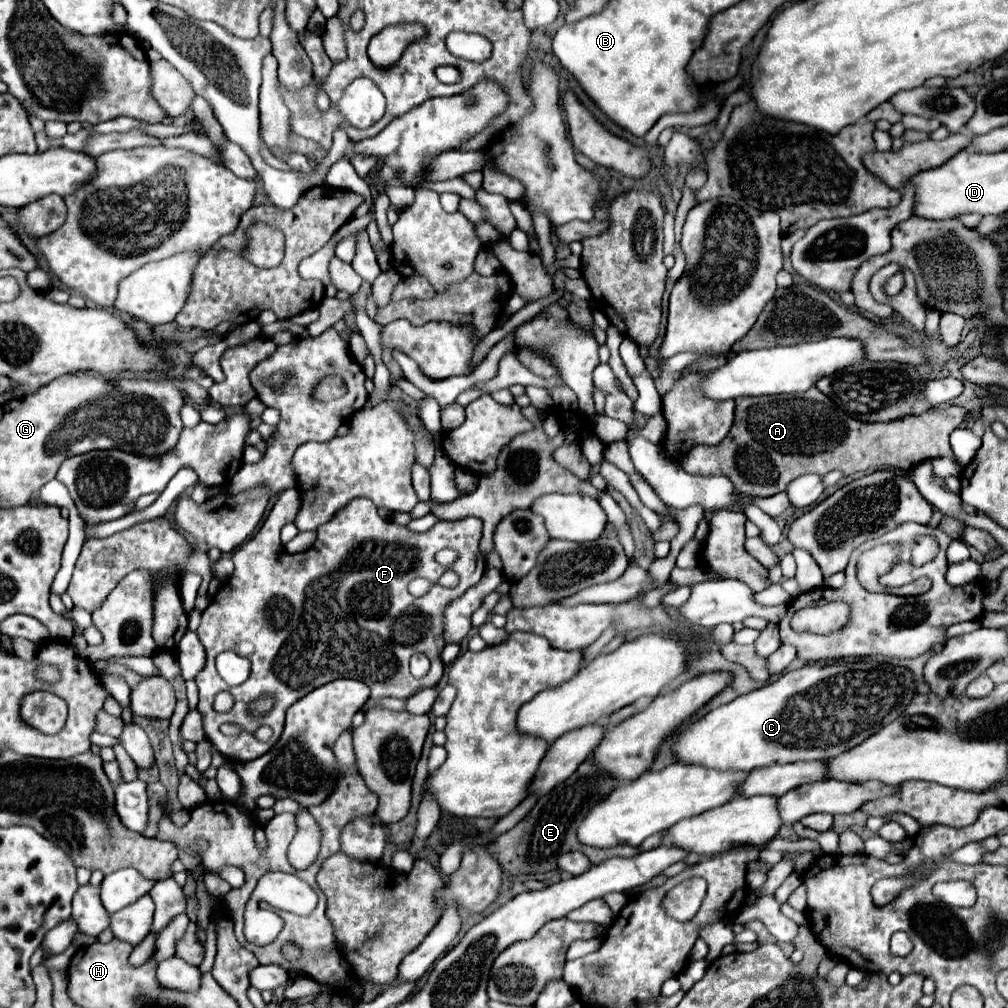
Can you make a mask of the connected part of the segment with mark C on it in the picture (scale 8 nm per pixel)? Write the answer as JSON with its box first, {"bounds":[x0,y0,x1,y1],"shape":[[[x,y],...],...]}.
{"bounds":[674,661,916,771],"shape":[[[856,661],[856,663],[834,663],[834,665],[806,665],[784,673],[774,683],[740,695],[728,705],[712,709],[706,717],[690,723],[678,737],[674,745],[674,755],[678,761],[688,765],[704,765],[710,769],[736,769],[752,771],[762,765],[756,763],[794,763],[794,761],[814,761],[814,759],[834,759],[840,753],[860,745],[872,733],[884,729],[884,725],[896,721],[900,713],[912,703],[916,695],[914,675],[900,665],[888,661]]]}

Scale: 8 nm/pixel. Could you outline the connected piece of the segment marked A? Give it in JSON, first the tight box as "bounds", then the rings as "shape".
{"bounds":[682,387,968,497],"shape":[[[818,387],[796,395],[738,397],[736,419],[724,441],[710,447],[694,445],[682,457],[682,467],[698,475],[724,475],[742,493],[772,497],[806,473],[826,475],[834,469],[846,475],[868,469],[908,471],[926,459],[944,455],[954,459],[948,435],[966,415],[968,409],[962,405],[944,405],[890,423],[862,423],[824,405],[824,393]]]}

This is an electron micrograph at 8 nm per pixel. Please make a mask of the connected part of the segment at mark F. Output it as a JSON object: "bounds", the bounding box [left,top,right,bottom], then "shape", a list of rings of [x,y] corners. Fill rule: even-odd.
{"bounds":[196,499,486,763],"shape":[[[354,499],[352,505],[346,505],[346,509],[340,509],[326,525],[318,529],[316,543],[304,551],[304,553],[282,553],[280,535],[268,537],[266,535],[266,521],[262,523],[260,531],[248,539],[244,545],[240,545],[234,555],[234,571],[228,577],[228,581],[222,583],[220,591],[212,597],[210,607],[202,613],[202,623],[198,627],[198,637],[206,649],[206,665],[196,675],[196,685],[200,689],[200,703],[198,709],[204,715],[204,729],[208,741],[212,741],[220,753],[230,759],[232,763],[244,763],[252,761],[260,755],[264,755],[280,737],[284,729],[284,715],[286,709],[302,699],[306,693],[314,691],[316,687],[330,683],[332,679],[356,679],[364,681],[370,691],[372,699],[380,697],[398,697],[408,699],[410,695],[426,689],[436,687],[444,675],[444,663],[440,661],[440,653],[444,649],[444,633],[442,629],[442,613],[444,605],[450,605],[456,597],[462,597],[472,585],[476,585],[486,571],[486,561],[480,555],[478,543],[482,537],[482,521],[476,517],[466,517],[458,521],[438,521],[432,529],[426,533],[412,533],[402,525],[396,525],[392,521],[386,521],[378,515],[376,507],[368,499]],[[450,547],[458,553],[458,559],[452,565],[452,571],[458,575],[456,587],[442,587],[438,585],[440,575],[446,571],[446,567],[438,565],[434,555]],[[414,577],[426,577],[434,583],[430,593],[424,597],[412,597],[408,593],[408,583]],[[234,651],[236,655],[242,655],[252,661],[252,673],[246,683],[234,687],[228,687],[222,677],[218,675],[214,667],[214,659],[224,653]],[[414,653],[426,653],[426,657],[432,663],[432,669],[422,679],[412,677],[408,669],[408,661]],[[230,691],[234,697],[234,707],[226,713],[216,713],[212,709],[212,701],[216,693]],[[260,695],[272,695],[276,699],[272,711],[268,711],[264,717],[252,717],[248,713],[248,705],[258,699]],[[222,723],[236,723],[242,727],[240,735],[222,735],[220,725]],[[268,725],[272,729],[272,737],[268,741],[256,739],[256,729]]]}

